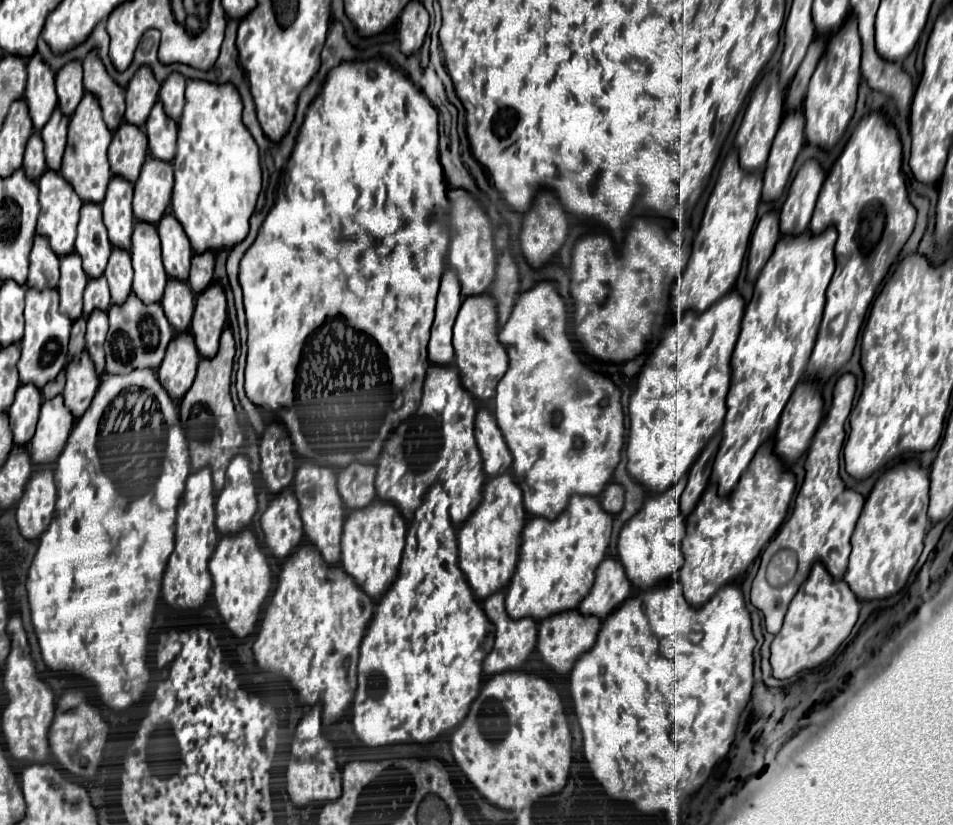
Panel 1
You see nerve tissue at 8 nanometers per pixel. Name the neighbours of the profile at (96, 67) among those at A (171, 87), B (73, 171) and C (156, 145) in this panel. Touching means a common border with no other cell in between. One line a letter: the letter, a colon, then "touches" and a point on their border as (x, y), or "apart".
A: apart
B: touches (100, 112)
C: apart

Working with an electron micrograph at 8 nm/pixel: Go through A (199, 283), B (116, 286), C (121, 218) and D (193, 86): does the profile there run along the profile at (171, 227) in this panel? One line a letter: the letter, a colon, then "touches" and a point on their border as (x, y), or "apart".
A: touches (190, 268)
B: apart
C: apart
D: touches (182, 229)

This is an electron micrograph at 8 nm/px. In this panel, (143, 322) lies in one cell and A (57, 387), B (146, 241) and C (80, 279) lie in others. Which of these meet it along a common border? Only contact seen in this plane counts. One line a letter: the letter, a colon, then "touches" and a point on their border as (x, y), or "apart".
A: apart
B: touches (142, 301)
C: apart

